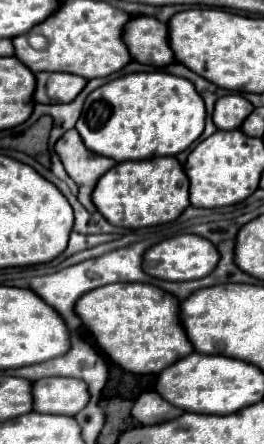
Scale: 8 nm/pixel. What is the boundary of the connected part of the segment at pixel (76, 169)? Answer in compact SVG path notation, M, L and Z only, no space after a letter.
M67 130L55 144L55 152L59 154L67 174L79 186L79 202L85 206L87 212L95 212L97 208L91 202L91 192L97 180L115 166L115 160L95 154L85 148L77 130Z

